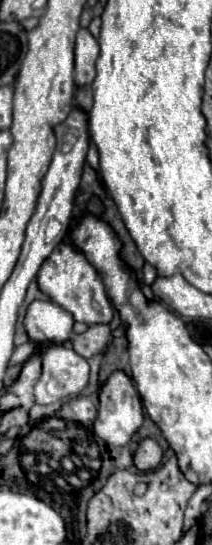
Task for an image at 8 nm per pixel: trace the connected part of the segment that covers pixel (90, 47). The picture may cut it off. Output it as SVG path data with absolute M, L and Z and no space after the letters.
M81 28L77 32L77 44L75 44L75 84L77 86L85 86L93 82L97 56L99 56L97 40L91 36L87 28Z

